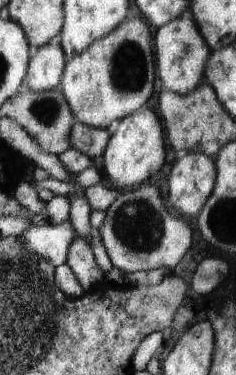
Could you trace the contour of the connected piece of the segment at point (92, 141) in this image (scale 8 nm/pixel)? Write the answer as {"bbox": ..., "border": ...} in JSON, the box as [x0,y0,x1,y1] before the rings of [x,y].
{"bbox":[68,119,111,160],"border":[[[75,119],[72,122],[68,139],[71,147],[94,160],[104,154],[111,137],[107,129],[96,129]]]}

